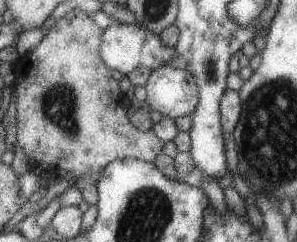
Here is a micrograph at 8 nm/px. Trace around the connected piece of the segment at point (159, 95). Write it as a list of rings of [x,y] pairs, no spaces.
[[[164,65],[153,70],[145,84],[146,103],[164,117],[191,115],[198,106],[199,88],[188,69]]]

